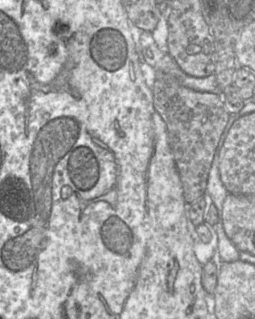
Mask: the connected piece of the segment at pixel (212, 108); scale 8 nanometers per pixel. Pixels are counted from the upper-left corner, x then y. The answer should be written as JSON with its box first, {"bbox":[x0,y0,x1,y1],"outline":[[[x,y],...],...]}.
{"bbox":[152,71,231,204],"outline":[[[157,71],[152,92],[154,108],[167,127],[185,202],[191,204],[205,194],[214,154],[231,114],[226,110],[219,92],[200,92],[187,88],[173,75],[163,71]]]}

